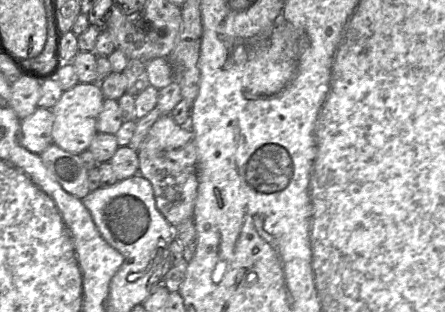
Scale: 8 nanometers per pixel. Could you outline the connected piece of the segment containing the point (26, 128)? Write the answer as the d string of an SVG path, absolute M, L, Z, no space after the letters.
M37 107L32 114L20 119L19 143L33 153L42 153L53 144L52 126L52 110Z

